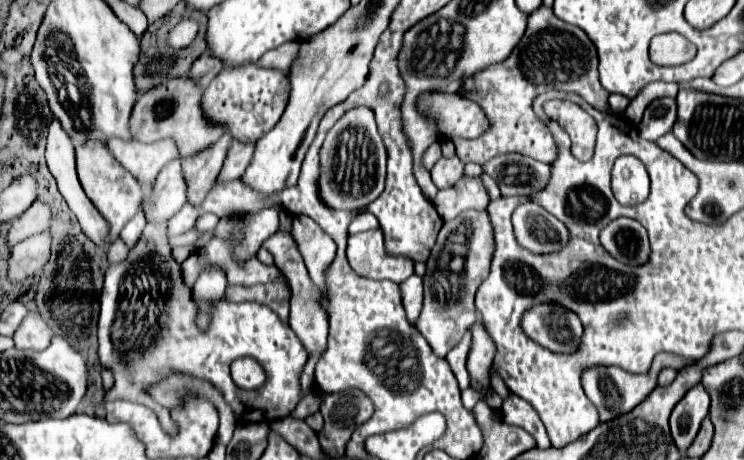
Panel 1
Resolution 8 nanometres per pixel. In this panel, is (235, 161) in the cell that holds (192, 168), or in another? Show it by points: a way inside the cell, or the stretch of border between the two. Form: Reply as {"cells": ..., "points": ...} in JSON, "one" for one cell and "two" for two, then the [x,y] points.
{"cells":"two","points":[[217,182],[219,171],[221,171],[221,167],[223,166],[226,154],[228,154],[228,150],[230,144],[232,143],[232,140]]}

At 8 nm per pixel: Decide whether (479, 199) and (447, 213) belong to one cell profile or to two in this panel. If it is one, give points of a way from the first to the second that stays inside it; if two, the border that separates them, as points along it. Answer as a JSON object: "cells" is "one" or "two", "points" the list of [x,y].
{"cells":"one","points":[[463,204]]}

